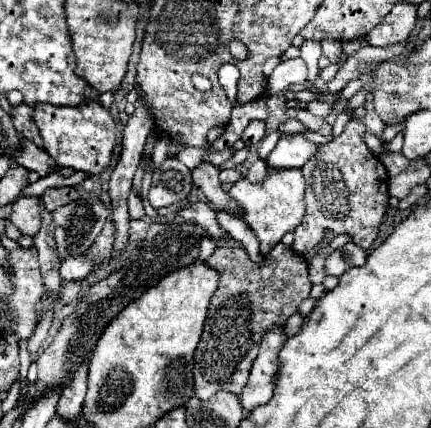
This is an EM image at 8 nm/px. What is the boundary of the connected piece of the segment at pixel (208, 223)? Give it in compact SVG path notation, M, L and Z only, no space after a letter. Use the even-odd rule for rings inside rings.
M196 201L196 203L190 203L188 207L184 207L180 211L180 215L190 221L190 223L196 223L200 225L212 239L230 239L230 233L226 233L218 221L216 221L216 209L212 209L208 203L204 201Z

